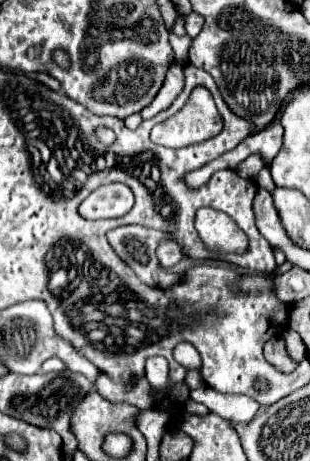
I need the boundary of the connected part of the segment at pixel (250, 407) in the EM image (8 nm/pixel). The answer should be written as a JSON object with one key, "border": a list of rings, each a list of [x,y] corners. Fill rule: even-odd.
{"border":[[[205,385],[195,389],[195,401],[203,403],[209,411],[233,423],[249,423],[259,411],[259,403],[255,399],[249,399],[245,395],[221,395],[219,391],[213,391]]]}

